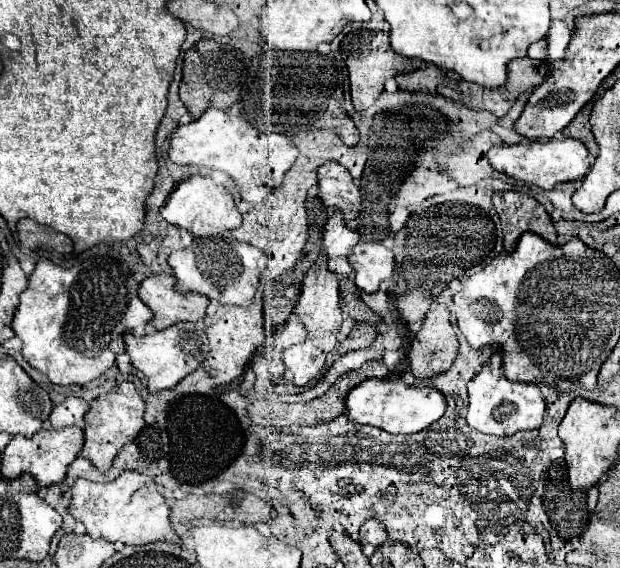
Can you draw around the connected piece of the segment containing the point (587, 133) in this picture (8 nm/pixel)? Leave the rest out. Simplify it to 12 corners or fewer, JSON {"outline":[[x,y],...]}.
{"outline":[[570,123],[566,137],[580,139],[590,155],[598,155],[598,145],[588,123]]}

